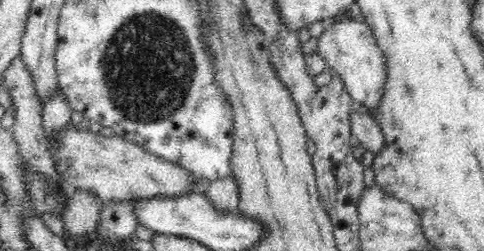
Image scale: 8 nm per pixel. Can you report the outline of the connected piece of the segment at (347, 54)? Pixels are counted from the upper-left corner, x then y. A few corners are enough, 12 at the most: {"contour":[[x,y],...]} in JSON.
{"contour":[[346,16],[316,53],[357,105],[376,110],[385,54],[364,21]]}

